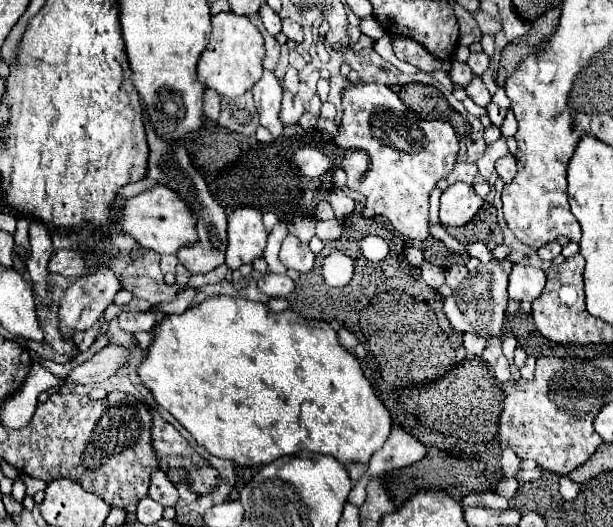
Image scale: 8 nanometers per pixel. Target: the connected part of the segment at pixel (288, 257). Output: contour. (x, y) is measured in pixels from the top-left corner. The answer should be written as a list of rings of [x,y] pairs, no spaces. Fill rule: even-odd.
[[[287,233],[287,237],[281,243],[279,259],[281,259],[281,263],[287,269],[295,269],[295,271],[307,273],[313,267],[315,255],[313,255],[313,251],[309,249],[307,243],[301,243],[293,233]]]

